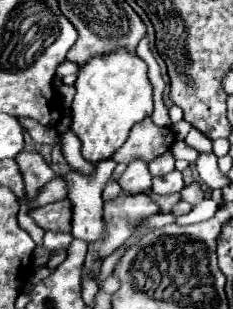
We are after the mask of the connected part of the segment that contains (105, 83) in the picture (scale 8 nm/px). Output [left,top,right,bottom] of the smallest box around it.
[72,52,152,164]

